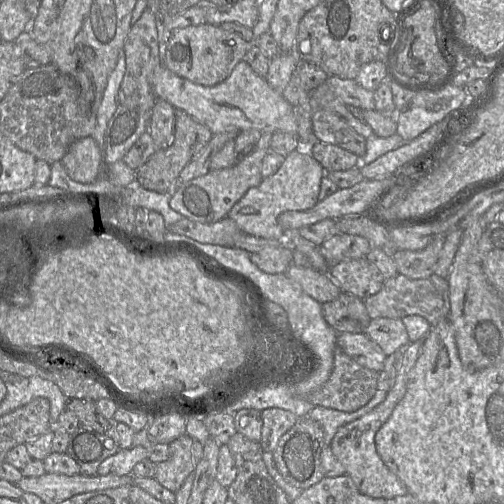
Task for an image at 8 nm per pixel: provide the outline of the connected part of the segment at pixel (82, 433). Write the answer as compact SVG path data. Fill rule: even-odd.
M116 422L105 433L98 433L90 427L79 426L71 434L66 453L80 466L84 476L95 476L99 465L120 450Z

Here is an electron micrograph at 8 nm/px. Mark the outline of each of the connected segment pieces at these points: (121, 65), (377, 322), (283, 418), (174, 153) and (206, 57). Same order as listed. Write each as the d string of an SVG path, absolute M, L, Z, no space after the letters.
M123 53L119 55L119 59L115 69L108 77L108 82L104 95L97 111L96 126L92 133L92 137L102 149L103 153L103 139L108 125L117 109L117 94L122 83L124 73L126 70L126 58Z
M371 319L365 334L382 349L386 356L405 348L410 343L402 319Z
M269 408L261 411L262 432L260 444L264 452L273 453L280 438L294 426L299 417L292 412Z
M175 109L174 134L170 144L166 148L156 150L146 163L136 170L136 181L148 190L172 194L174 182L183 168L201 154L212 136L213 133L207 126L195 120L185 111Z
M201 24L175 29L168 34L163 64L176 75L203 86L215 86L232 73L242 60L249 45L239 34L229 32L220 25Z

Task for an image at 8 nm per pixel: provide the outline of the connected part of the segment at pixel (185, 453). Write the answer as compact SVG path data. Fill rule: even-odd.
M184 434L169 444L169 458L156 465L154 478L165 488L176 493L185 479L194 472L193 439Z

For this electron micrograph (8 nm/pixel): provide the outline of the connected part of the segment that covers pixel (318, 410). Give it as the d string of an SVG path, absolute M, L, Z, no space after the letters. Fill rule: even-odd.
M377 390L374 397L365 406L349 413L316 406L308 413L306 417L318 422L322 426L324 431L325 446L329 446L340 427L353 422L372 411L385 400L386 396L386 392Z

